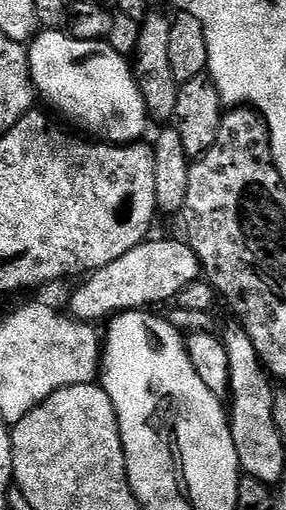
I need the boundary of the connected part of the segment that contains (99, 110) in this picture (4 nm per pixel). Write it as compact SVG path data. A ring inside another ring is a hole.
M43 30L30 41L27 62L31 67L31 81L35 83L36 93L48 104L46 107L56 108L65 119L84 128L88 137L104 144L134 144L144 139L149 121L147 103L137 86L128 57L117 54L113 46L102 40L81 42L63 30Z

